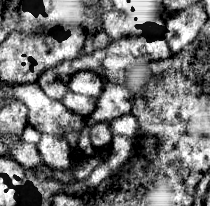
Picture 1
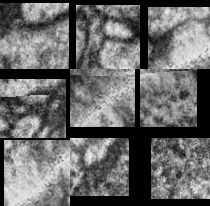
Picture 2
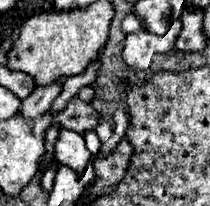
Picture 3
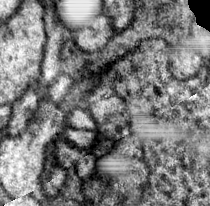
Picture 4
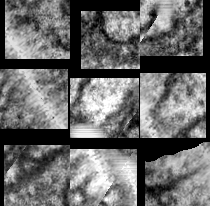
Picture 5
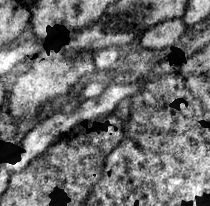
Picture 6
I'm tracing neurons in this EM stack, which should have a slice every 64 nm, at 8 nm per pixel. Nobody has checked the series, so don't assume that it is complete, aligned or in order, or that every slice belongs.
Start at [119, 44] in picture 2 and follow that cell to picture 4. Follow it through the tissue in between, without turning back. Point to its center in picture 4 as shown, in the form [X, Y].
[96, 32]

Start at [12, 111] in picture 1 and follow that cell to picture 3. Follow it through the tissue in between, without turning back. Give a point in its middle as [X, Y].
[39, 103]

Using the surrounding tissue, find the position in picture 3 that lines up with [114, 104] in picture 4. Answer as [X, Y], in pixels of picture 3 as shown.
[148, 111]

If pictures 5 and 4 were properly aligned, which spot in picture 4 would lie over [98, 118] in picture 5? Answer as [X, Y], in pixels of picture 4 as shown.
[22, 177]

